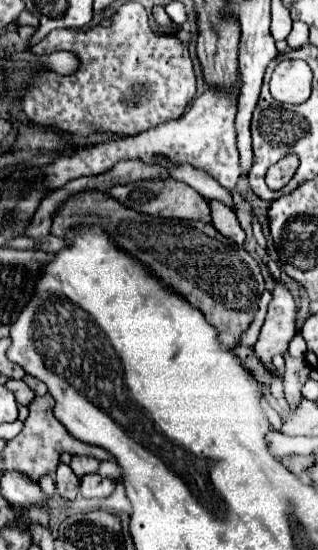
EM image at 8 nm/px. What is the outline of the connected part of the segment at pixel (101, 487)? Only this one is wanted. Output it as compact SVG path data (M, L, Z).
M97 473L93 475L85 475L81 479L81 497L85 499L101 499L101 497L109 497L115 491L115 481L99 477Z

